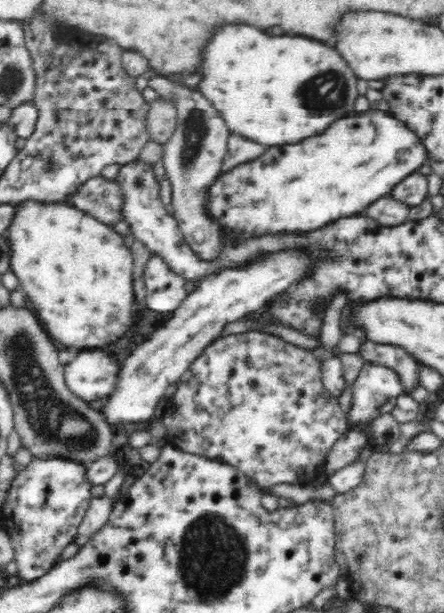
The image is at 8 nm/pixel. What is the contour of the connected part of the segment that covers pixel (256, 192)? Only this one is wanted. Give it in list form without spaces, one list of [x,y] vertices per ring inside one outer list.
[[[375,106],[373,112],[369,110],[355,118],[335,120],[319,136],[311,136],[307,140],[301,140],[299,144],[271,146],[259,160],[217,172],[217,176],[205,186],[201,212],[213,223],[214,230],[219,228],[221,234],[227,234],[231,238],[230,250],[239,244],[245,244],[251,238],[313,232],[335,223],[339,218],[353,216],[381,196],[389,194],[395,184],[399,184],[405,176],[425,164],[426,157],[417,136],[385,110],[379,112],[379,108]]]

